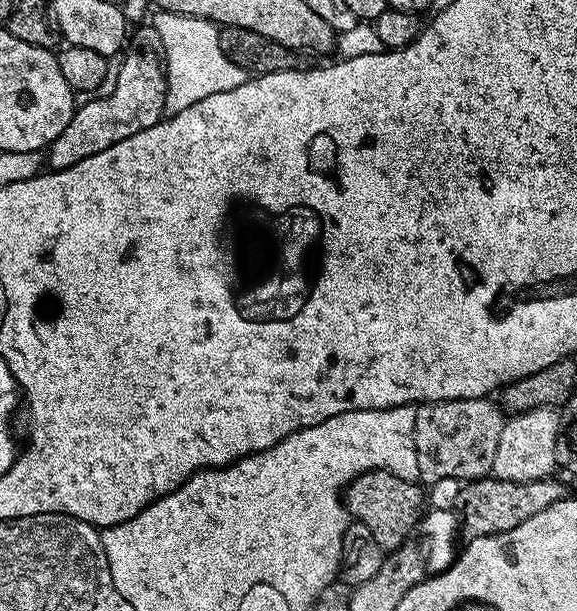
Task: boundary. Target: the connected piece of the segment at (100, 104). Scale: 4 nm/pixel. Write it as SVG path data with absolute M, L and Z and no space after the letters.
M146 23L135 33L133 30L129 34L128 45L134 50L121 58L122 66L118 69L114 90L107 97L95 96L90 99L95 101L87 105L79 104L68 127L64 127L64 131L60 131L60 135L56 135L48 147L48 165L51 170L70 169L76 163L100 151L108 151L108 147L163 120L166 113L166 63L163 54L159 52L162 47L160 31L156 31L153 23Z

